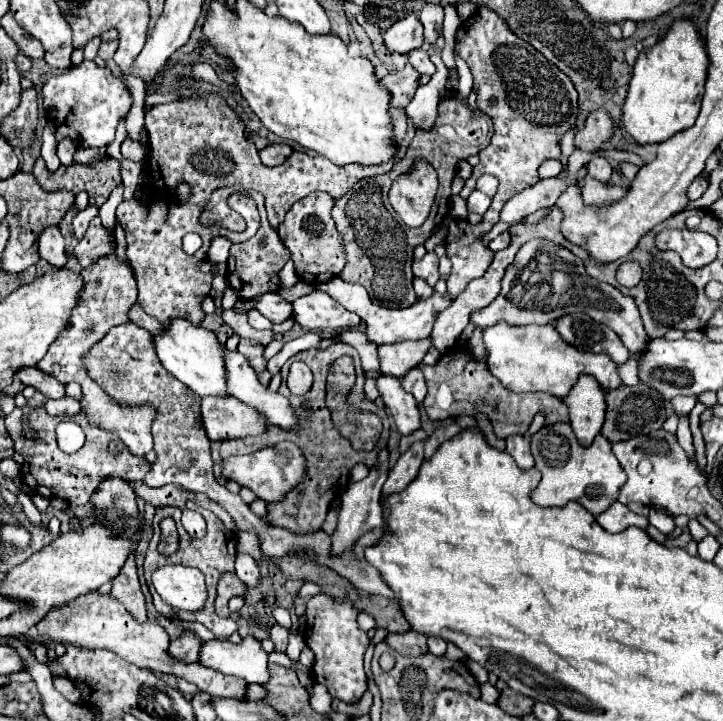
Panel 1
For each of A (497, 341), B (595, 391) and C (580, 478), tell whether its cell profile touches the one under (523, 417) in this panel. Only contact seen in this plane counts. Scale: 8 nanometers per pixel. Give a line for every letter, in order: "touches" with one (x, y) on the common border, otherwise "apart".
A: touches (518, 391)
B: touches (567, 409)
C: touches (558, 421)

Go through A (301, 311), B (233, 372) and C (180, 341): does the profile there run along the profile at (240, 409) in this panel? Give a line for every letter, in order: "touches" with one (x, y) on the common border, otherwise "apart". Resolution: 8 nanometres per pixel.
A: apart
B: touches (244, 403)
C: touches (213, 395)

